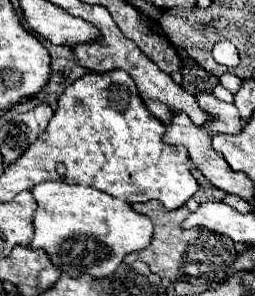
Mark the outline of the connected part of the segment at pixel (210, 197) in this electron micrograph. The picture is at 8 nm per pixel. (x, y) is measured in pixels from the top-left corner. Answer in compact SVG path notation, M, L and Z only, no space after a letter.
M192 169L192 175L194 175L196 181L200 183L200 191L194 195L194 199L196 199L198 203L204 203L204 201L222 201L222 199L224 199L226 193L224 193L222 189L214 187L206 177L202 177L198 169Z

